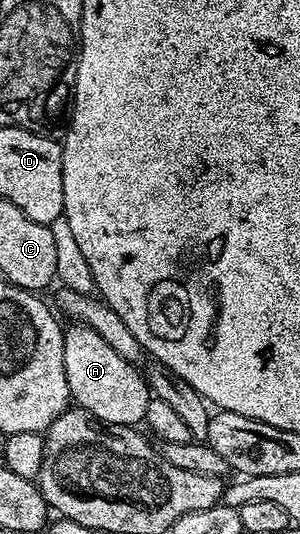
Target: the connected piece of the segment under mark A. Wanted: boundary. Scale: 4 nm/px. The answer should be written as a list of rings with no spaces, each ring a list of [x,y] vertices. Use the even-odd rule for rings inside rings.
[[[71,323],[63,330],[63,346],[65,347],[65,379],[69,383],[71,400],[78,408],[83,409],[92,417],[105,425],[138,426],[145,419],[145,407],[149,407],[153,396],[147,378],[136,366],[130,365],[93,327]]]

